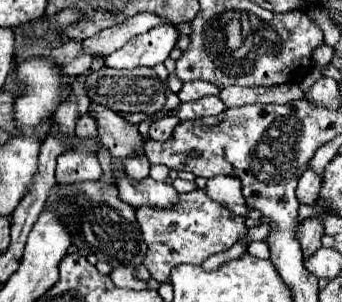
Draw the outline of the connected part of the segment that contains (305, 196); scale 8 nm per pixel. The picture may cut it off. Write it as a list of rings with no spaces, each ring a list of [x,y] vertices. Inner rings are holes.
[[[307,169],[303,173],[303,177],[299,179],[297,185],[297,199],[301,205],[313,205],[319,197],[319,189],[321,189],[321,177],[317,173],[313,173],[311,169]]]

